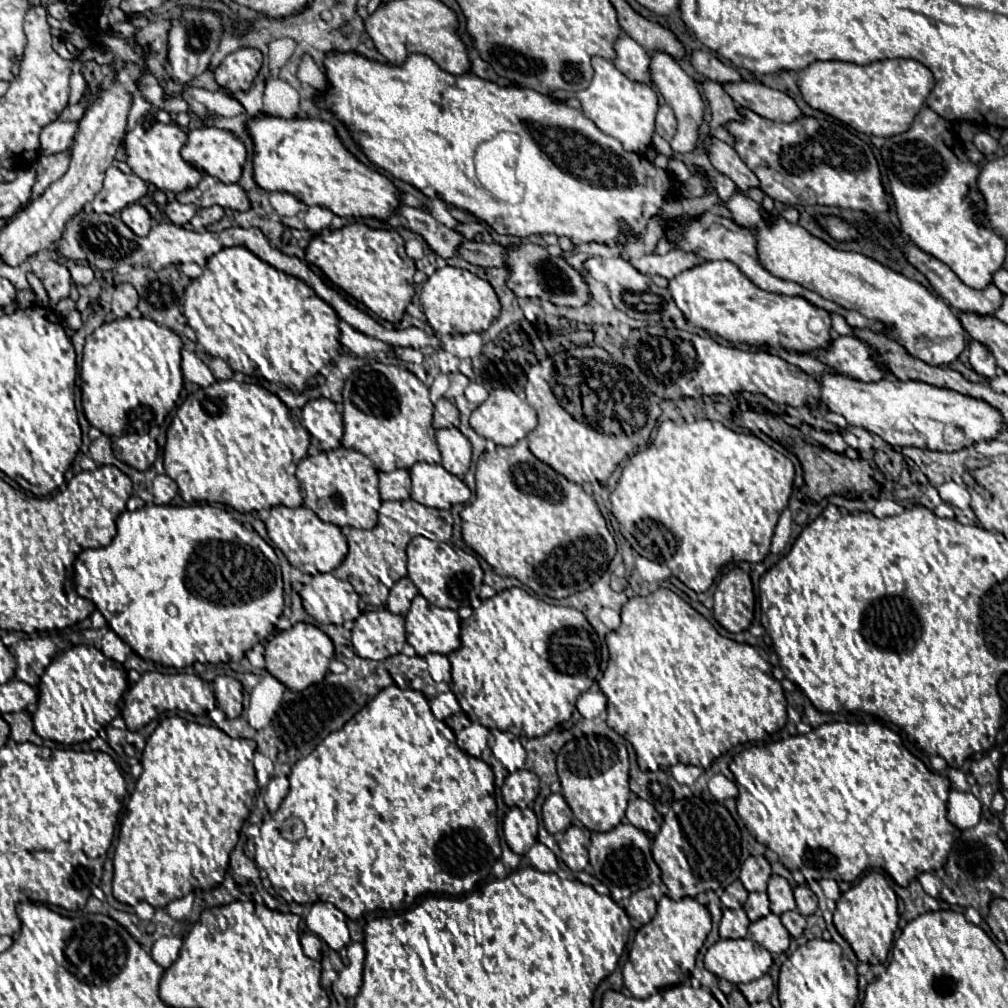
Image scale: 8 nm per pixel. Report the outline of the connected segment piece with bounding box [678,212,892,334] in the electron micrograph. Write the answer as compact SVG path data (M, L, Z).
M704 212L700 218L696 218L684 232L682 236L678 238L678 246L682 250L692 250L696 252L702 260L728 260L728 262L734 262L758 288L766 290L766 292L774 292L774 294L784 294L784 296L802 296L806 298L808 302L812 302L814 306L818 308L824 308L832 314L840 314L844 316L844 320L852 326L852 328L868 328L876 334L888 334L892 332L892 326L884 324L884 322L878 322L878 320L868 320L864 316L860 316L858 312L848 312L846 308L840 308L838 304L832 304L830 300L824 300L822 296L816 296L816 292L808 292L806 288L800 288L800 284L792 284L788 280L780 280L778 276L772 276L758 260L758 254L756 254L756 246L758 246L758 240L756 240L756 230L754 228L748 228L748 226L738 226L736 222L732 222L730 218L722 218L714 212Z

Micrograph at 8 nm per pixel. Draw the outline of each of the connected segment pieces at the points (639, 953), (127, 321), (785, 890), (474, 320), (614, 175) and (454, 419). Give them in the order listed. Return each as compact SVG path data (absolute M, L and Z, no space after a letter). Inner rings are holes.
M662 898L656 916L636 932L628 962L622 968L624 986L634 998L648 998L662 988L670 988L688 980L694 970L694 960L710 932L710 912L694 898Z
M122 318L106 322L96 328L84 344L82 356L82 408L88 422L102 430L106 436L124 434L148 434L152 426L162 426L166 418L176 410L176 400L180 398L184 377L180 368L182 340L176 332L166 326L158 326L148 318Z
M770 876L768 882L768 898L770 898L770 910L780 916L788 910L796 910L796 902L792 896L792 886L782 876Z
M444 266L436 270L422 286L420 296L422 310L426 314L428 324L440 336L446 334L468 334L468 332L484 332L500 314L500 302L490 286L490 282L478 278L476 274L452 266Z
M330 52L326 68L332 90L320 94L318 104L332 110L348 126L372 164L412 184L428 198L440 198L448 206L468 210L500 235L525 239L532 234L556 234L558 238L568 236L574 246L590 242L606 246L634 244L646 232L648 220L660 214L666 194L674 190L674 180L666 170L656 168L642 154L626 152L616 138L600 132L582 110L570 108L564 102L558 104L540 92L514 84L498 86L472 72L452 78L452 74L444 72L424 54L410 54L402 66L392 66L360 54ZM496 132L516 132L522 138L516 176L524 182L524 196L518 204L496 200L492 192L484 192L472 172L472 148ZM622 222L628 226L628 232L620 228Z
M441 398L434 407L432 426L435 430L441 428L459 427L460 413L455 404L447 398Z

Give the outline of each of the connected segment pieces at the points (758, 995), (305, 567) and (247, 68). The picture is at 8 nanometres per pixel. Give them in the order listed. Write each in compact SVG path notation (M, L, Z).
M764 974L760 980L754 980L754 982L748 982L748 984L740 984L738 988L746 996L746 1000L750 1004L754 1004L754 1002L768 1000L770 994L772 994L772 990L774 990L774 984L772 984L770 974Z
M274 506L270 510L270 516L266 520L266 530L270 540L276 548L282 550L282 554L288 558L288 562L308 574L324 574L334 572L344 556L348 554L348 542L342 534L342 530L334 524L322 522L310 508L286 508L286 506Z
M240 48L228 54L214 72L216 84L228 92L246 92L262 68L262 52L256 48Z

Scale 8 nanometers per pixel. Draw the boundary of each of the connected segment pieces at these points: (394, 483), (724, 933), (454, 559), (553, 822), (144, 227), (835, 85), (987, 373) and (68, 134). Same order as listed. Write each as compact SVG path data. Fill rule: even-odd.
M408 470L380 472L380 498L386 502L410 498L410 474Z
M724 908L722 922L720 922L720 938L746 938L750 920L746 912L740 910L728 910Z
M424 536L412 538L408 544L408 576L416 584L418 592L438 608L458 610L460 606L470 606L470 608L480 606L478 594L484 578L480 562L472 554L456 550L446 542L432 542Z
M550 794L542 806L544 826L550 834L560 834L572 824L572 810L562 794Z
M130 204L122 210L122 222L136 234L136 236L148 236L152 228L152 218L148 210L142 204Z
M906 58L878 60L866 66L832 62L832 66L808 66L798 72L798 88L810 108L830 114L868 136L894 136L906 132L916 112L924 106L932 86L932 72L924 64Z
M978 342L970 344L970 364L982 378L986 378L986 380L994 380L996 378L994 356Z
M54 120L52 124L42 128L40 134L40 152L42 154L56 154L72 146L76 134L76 126L72 122Z

